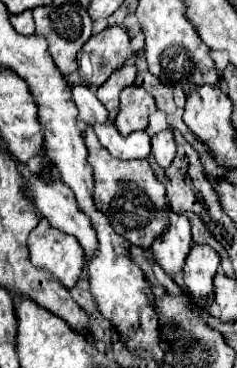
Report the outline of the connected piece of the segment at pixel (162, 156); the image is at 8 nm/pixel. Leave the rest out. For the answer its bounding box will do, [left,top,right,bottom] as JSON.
[152,131,176,169]

